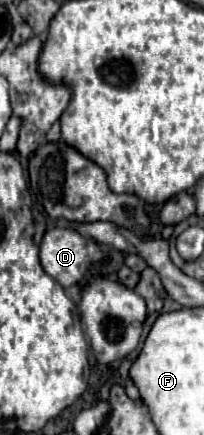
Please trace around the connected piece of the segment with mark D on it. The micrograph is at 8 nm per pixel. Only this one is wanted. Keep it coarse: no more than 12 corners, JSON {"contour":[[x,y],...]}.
{"contour":[[72,227],[40,243],[44,271],[62,287],[78,283],[100,247]]}

